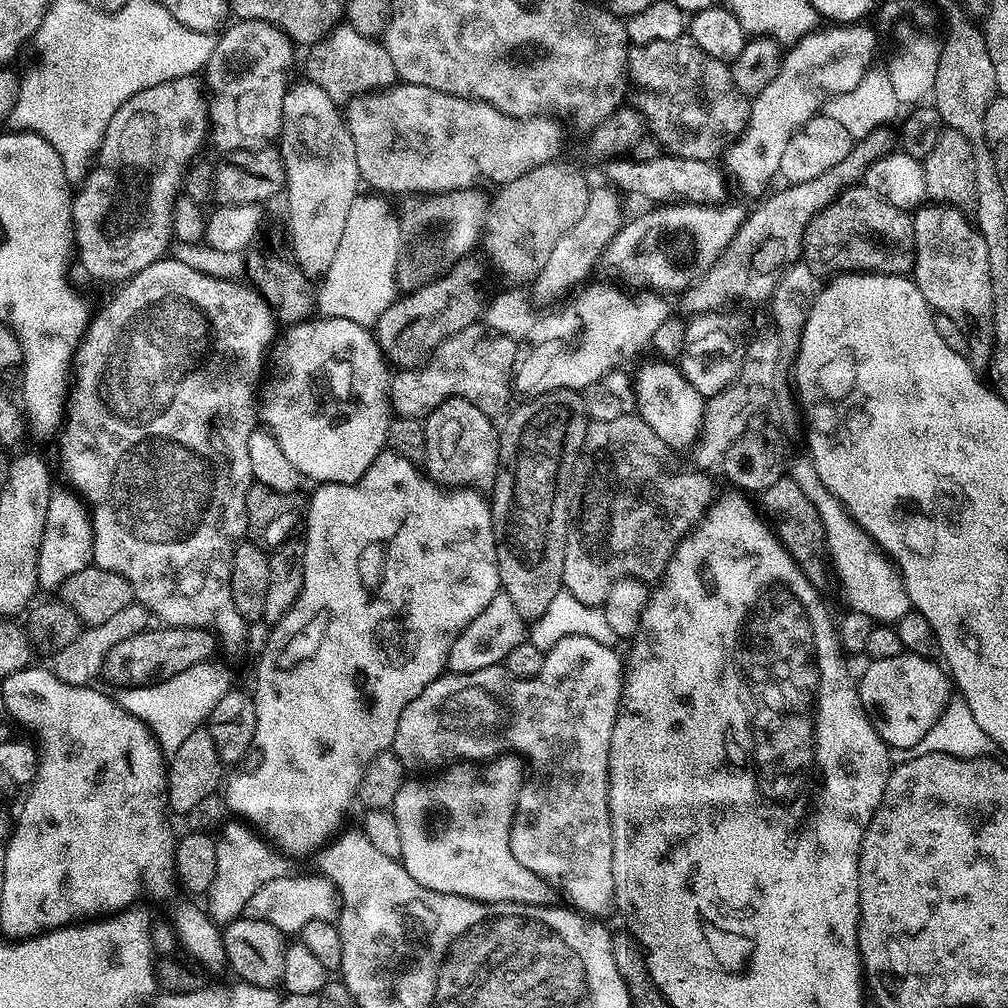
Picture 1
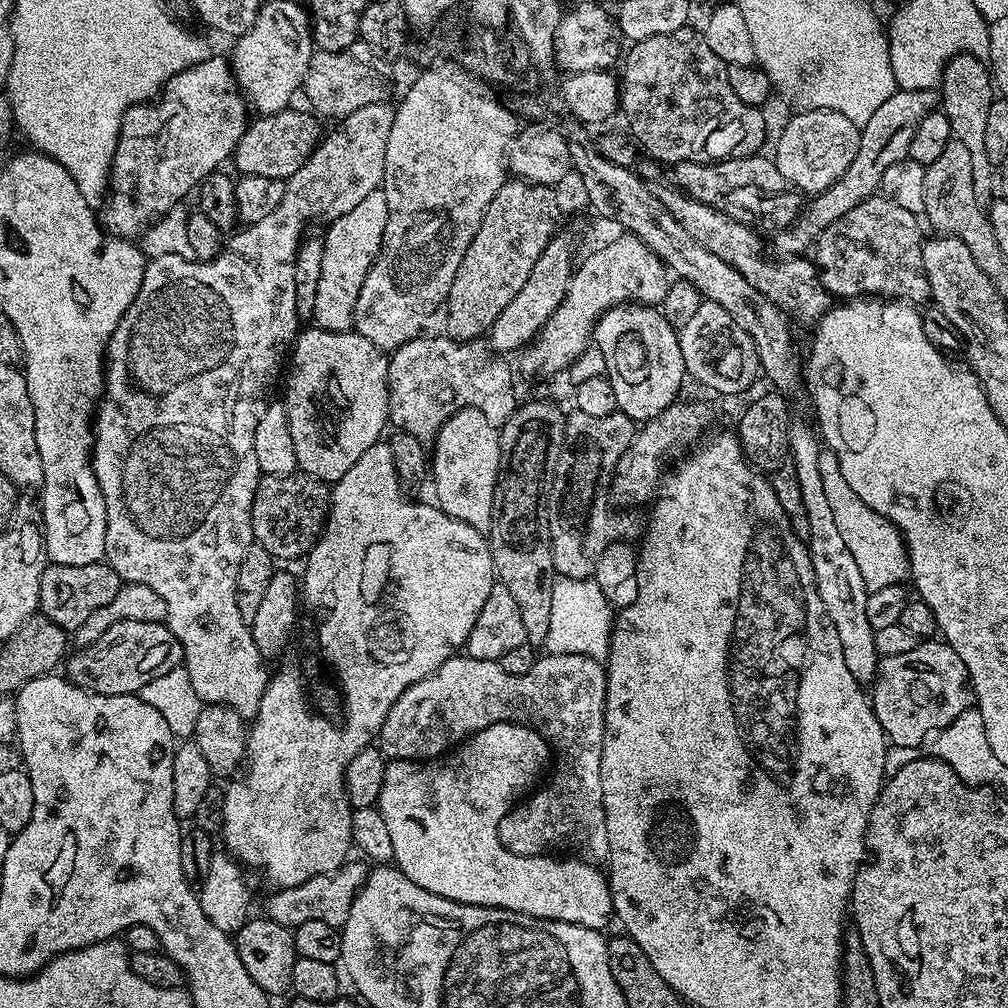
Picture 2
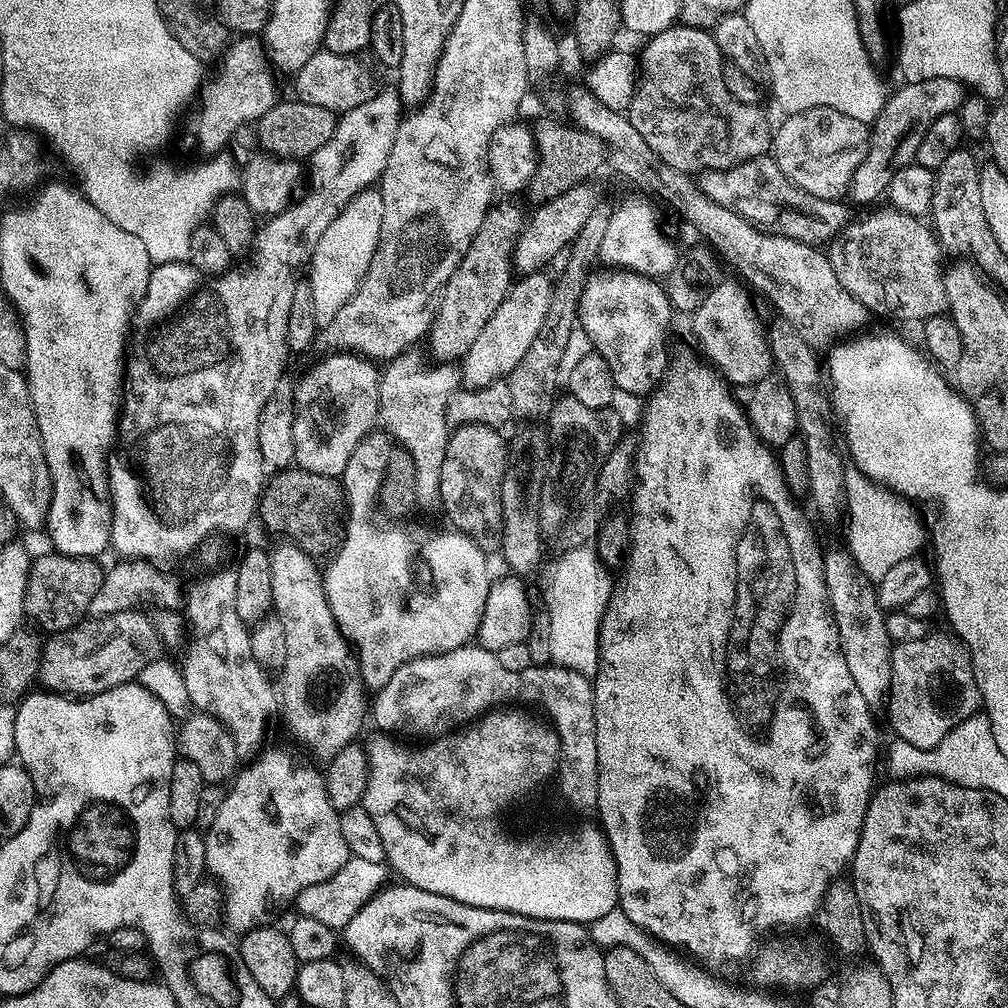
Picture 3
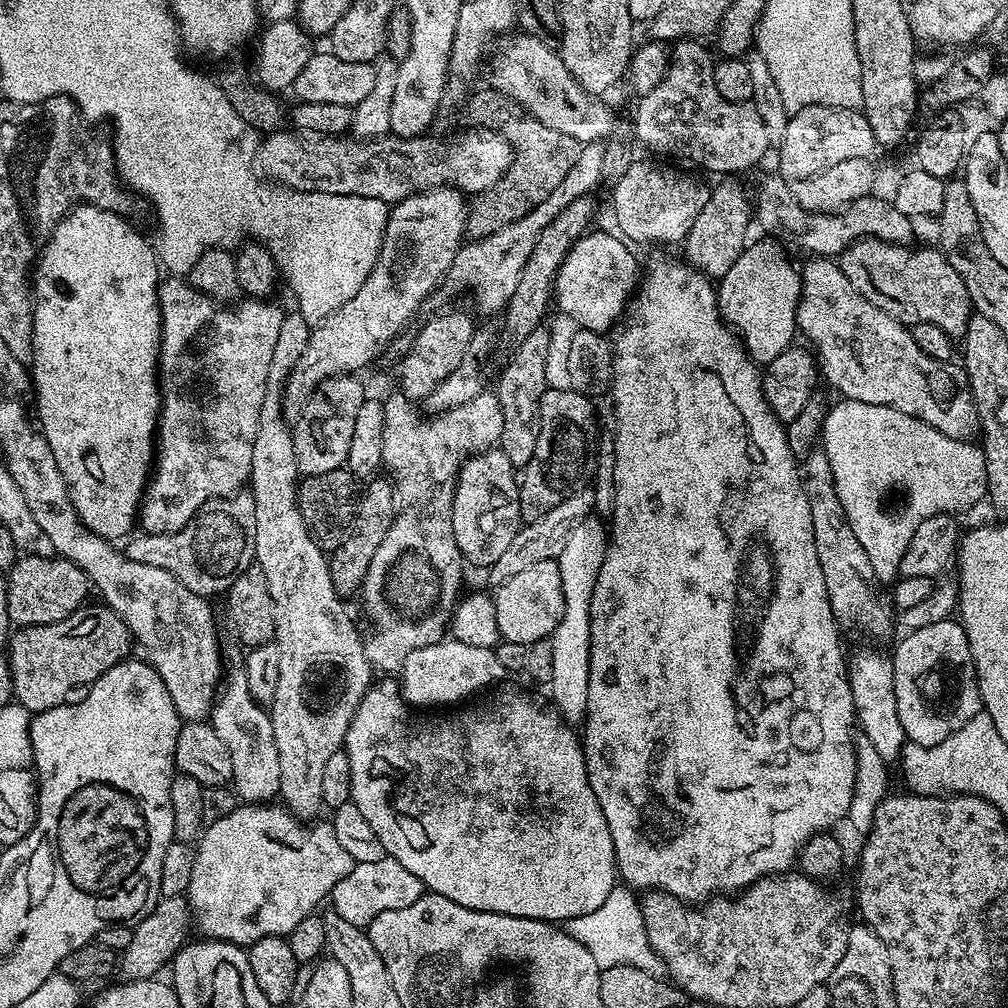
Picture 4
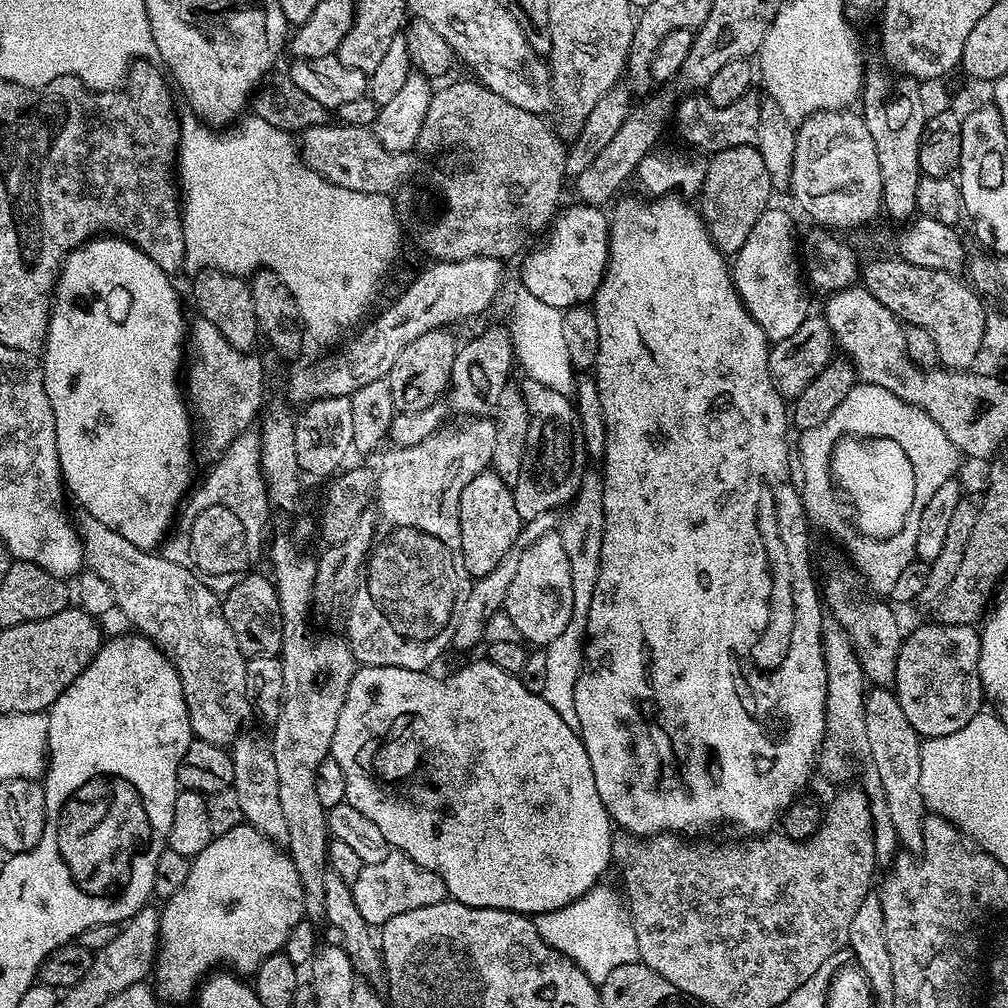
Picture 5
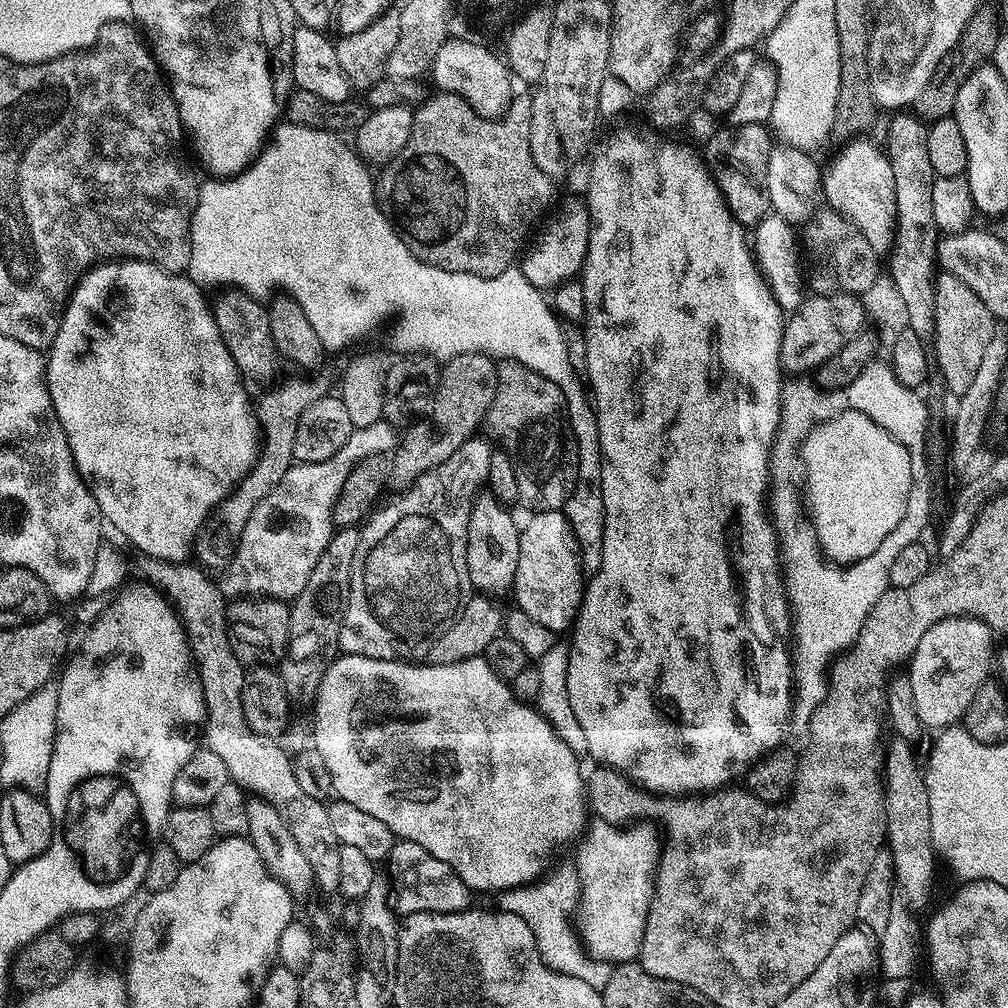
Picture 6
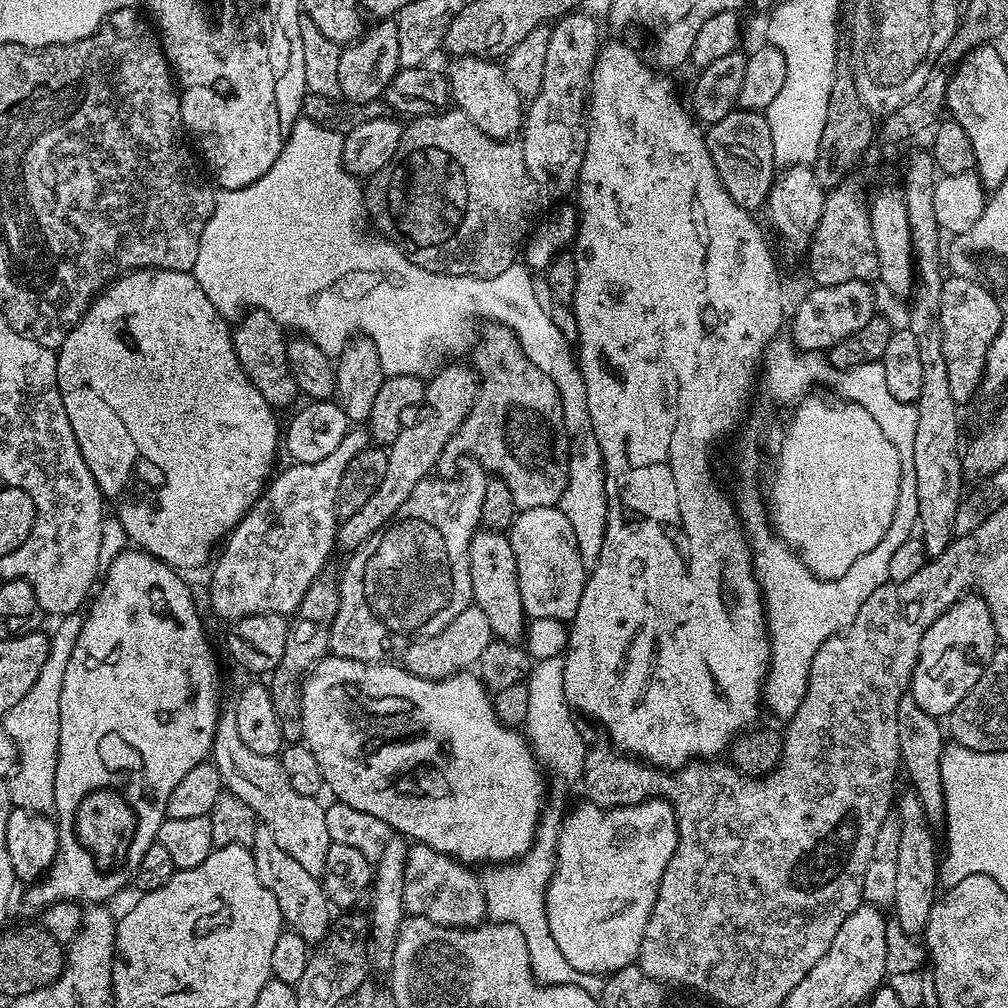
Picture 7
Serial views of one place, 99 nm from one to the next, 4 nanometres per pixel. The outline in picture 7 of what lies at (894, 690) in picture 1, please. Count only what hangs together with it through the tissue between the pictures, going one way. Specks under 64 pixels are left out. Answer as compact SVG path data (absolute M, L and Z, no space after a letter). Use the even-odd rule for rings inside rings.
M978 594L961 596L958 603L948 607L933 622L930 630L926 630L926 634L922 638L918 662L914 666L910 685L911 696L916 699L918 706L922 706L922 710L926 710L926 714L937 718L947 718L954 710L954 706L958 706L958 702L962 702L962 698L966 698L966 694L970 694L970 690L974 690L974 682L978 682L978 678L982 678L982 670L990 662L990 658L996 652L997 647L994 618L990 618L988 603Z

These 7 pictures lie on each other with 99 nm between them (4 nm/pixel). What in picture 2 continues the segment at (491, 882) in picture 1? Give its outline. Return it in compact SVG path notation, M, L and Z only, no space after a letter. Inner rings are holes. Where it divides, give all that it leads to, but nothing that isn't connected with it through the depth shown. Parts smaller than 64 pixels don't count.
M500 720L496 724L491 724L482 730L478 730L474 735L457 744L455 748L439 758L423 762L418 760L389 759L384 766L384 777L382 778L382 790L380 791L378 807L382 814L382 819L386 821L390 839L394 846L395 867L404 872L406 878L410 878L410 882L422 886L422 890L430 890L442 898L457 900L460 904L482 904L486 908L503 908L510 912L521 912L527 916L537 916L543 920L561 920L571 924L581 924L587 928L599 929L604 926L600 924L606 923L608 919L611 921L614 913L612 911L612 892L608 889L608 878L601 869L599 872L594 865L583 864L580 860L559 860L559 855L556 854L519 856L516 853L511 853L499 841L498 820L507 814L513 808L513 805L525 795L523 792L535 782L536 775L543 770L544 763L547 760L549 763L550 747L548 741L539 732L529 728L528 725L514 724L511 720Z

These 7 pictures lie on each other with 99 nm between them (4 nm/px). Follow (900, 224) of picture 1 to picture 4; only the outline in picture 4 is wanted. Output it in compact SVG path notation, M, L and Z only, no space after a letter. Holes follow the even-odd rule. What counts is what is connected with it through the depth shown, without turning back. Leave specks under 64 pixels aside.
M856 240L838 257L840 272L850 278L850 286L874 306L886 310L906 325L934 322L953 338L962 338L972 321L974 309L966 286L950 266L939 247L912 248L885 240Z

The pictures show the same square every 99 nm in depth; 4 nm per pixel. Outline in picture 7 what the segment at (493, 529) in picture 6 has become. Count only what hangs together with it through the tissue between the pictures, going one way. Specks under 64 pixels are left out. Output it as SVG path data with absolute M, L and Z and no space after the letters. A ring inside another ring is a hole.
M478 530L470 542L470 586L472 603L486 614L497 640L517 643L524 635L526 617L518 590L518 566L507 535L500 530Z

